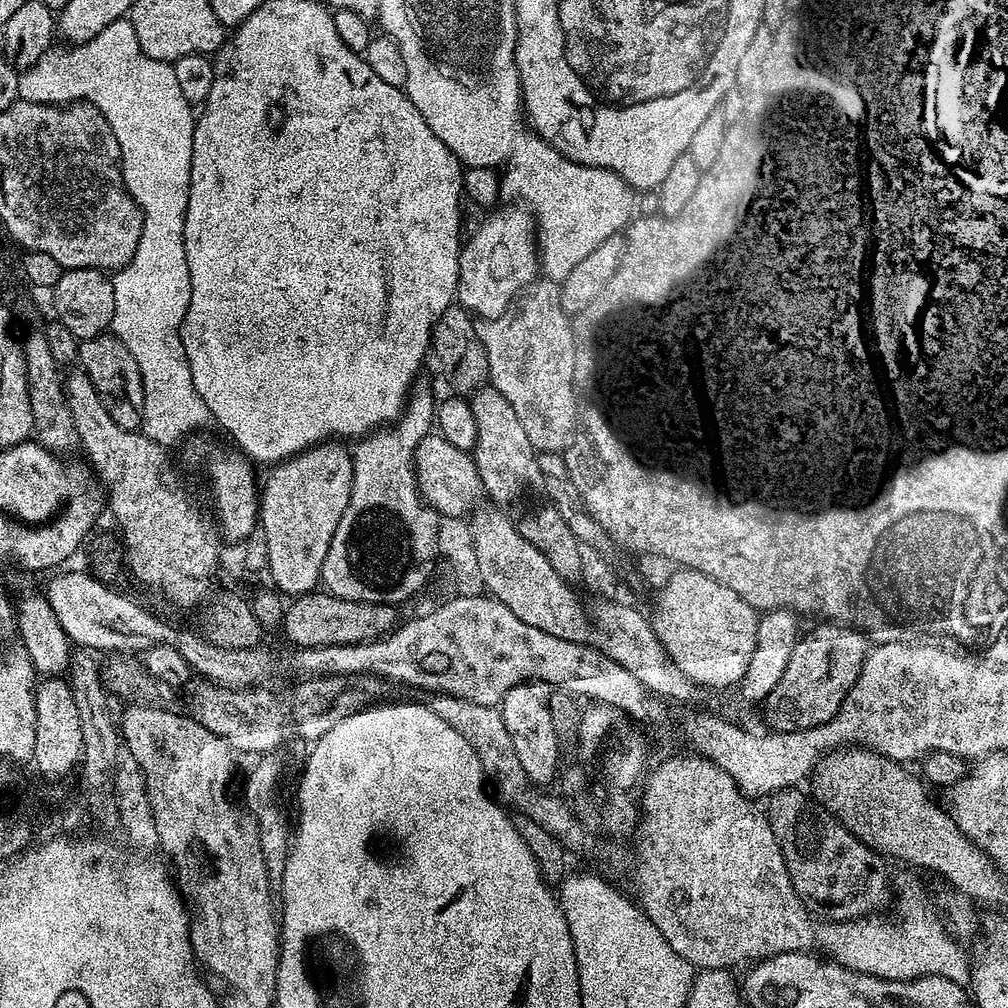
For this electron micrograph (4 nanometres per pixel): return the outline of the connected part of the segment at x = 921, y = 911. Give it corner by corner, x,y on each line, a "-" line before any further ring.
912,896
900,904
900,913
887,924
884,918
846,920
831,925
832,941
828,948
831,959
851,972
865,972
883,980
916,980
919,976
937,976
961,986
970,980
970,960
964,957
959,943
948,931
930,905
920,896

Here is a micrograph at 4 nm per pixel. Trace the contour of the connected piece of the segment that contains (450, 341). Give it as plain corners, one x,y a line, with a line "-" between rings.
461,306
447,308
442,318
436,324
432,334
432,360
436,362
436,374
430,387
433,395
441,400
451,397
467,397
483,387
488,377
488,359
485,346
481,342
478,328
472,325
473,317
469,311

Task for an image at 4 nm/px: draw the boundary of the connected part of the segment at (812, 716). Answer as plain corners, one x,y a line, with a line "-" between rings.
835,622
817,623
813,632
808,632
799,637
796,646
790,656
790,662
786,664
786,670
782,670
782,678
774,690
770,690
766,701
768,707
767,727
774,732
797,732
798,730
810,730
814,726
828,724
832,717
836,716
843,706
849,691
856,685
861,668
870,651
867,637
848,625

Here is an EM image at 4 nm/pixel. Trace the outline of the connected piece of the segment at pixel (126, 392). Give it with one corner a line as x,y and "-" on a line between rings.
105,334
89,340
79,341
79,367
94,382
94,390
98,390
98,398
102,398
102,406
110,413
110,418
122,430
136,432
144,422
144,383
138,370
138,362
122,346
117,336

